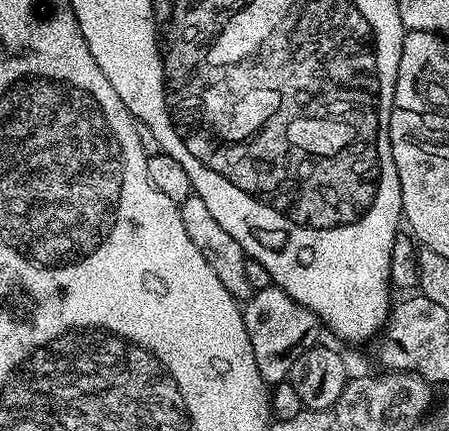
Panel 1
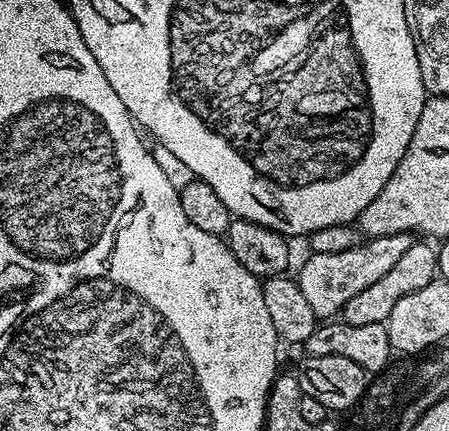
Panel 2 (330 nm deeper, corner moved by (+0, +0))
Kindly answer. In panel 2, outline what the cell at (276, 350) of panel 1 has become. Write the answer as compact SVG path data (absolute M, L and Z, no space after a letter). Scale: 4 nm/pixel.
M399 232L389 236L374 236L365 239L357 248L341 252L317 250L301 266L300 276L298 275L302 295L309 303L310 310L314 310L314 314L318 318L332 318L335 317L332 316L335 312L336 315L343 313L346 302L350 302L350 298L354 298L354 294L366 290L366 286L378 282L378 278L383 278L402 259L402 254L406 254L406 250L410 250L413 243L413 233Z

